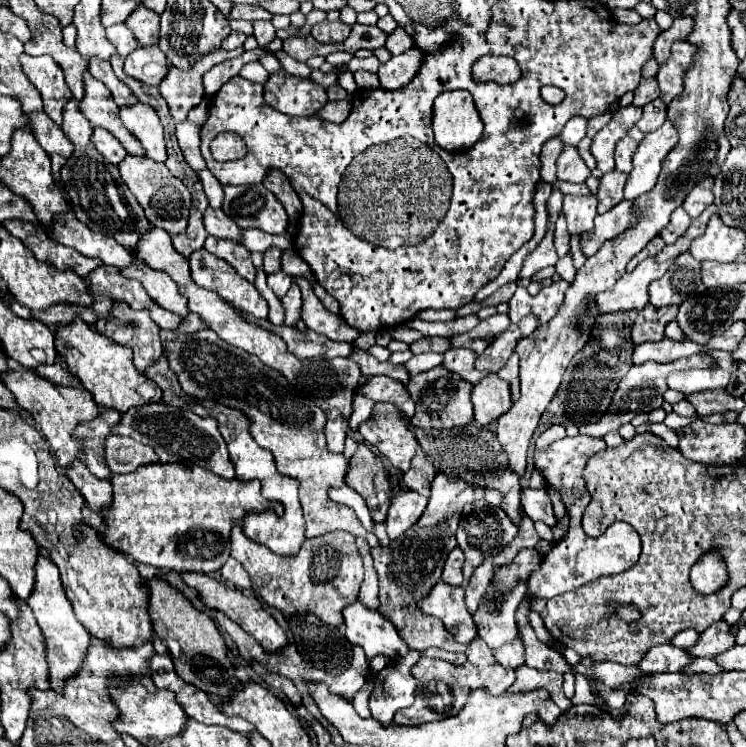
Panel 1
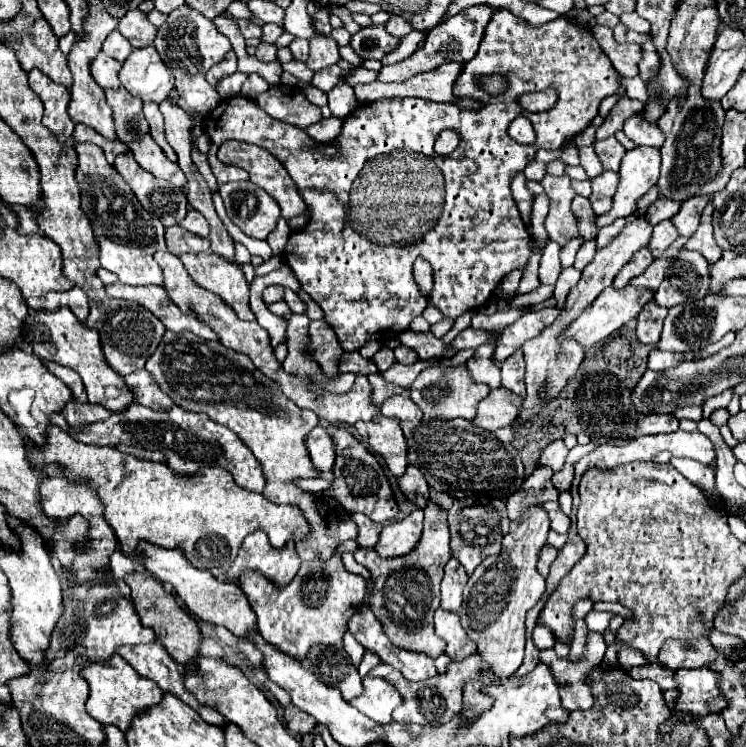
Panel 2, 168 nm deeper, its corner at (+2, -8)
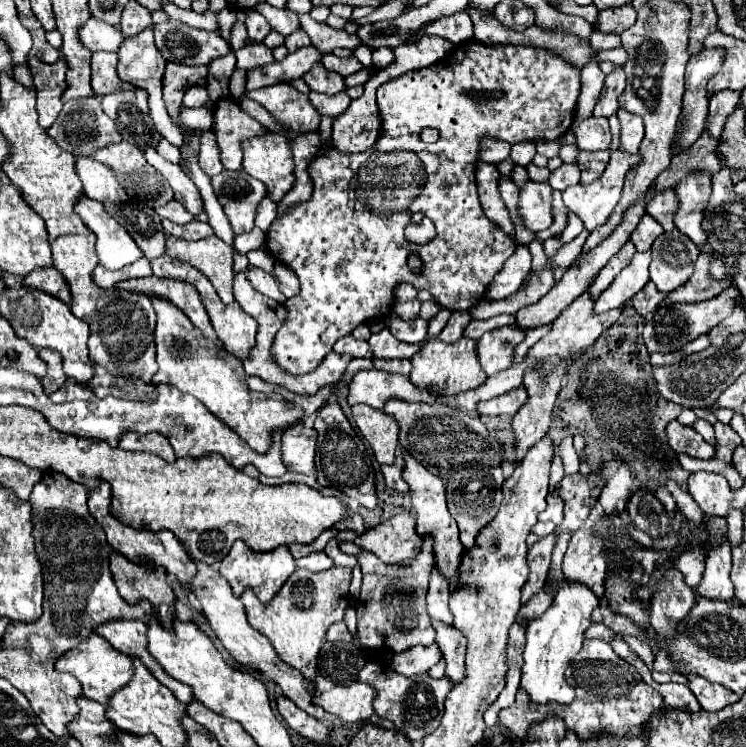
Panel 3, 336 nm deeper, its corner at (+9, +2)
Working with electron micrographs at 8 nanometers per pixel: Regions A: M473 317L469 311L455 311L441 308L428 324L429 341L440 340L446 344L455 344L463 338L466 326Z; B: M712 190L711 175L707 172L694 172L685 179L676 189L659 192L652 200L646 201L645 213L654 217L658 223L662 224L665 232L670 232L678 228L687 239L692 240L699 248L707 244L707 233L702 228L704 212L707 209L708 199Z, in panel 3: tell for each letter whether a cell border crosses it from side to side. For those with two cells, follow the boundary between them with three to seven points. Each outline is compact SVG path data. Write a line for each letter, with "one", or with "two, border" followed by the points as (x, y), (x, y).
A: two, border (452, 312), (439, 333), (429, 337)
B: two, border (675, 189), (674, 191), (678, 199), (678, 208), (673, 218), (675, 226)

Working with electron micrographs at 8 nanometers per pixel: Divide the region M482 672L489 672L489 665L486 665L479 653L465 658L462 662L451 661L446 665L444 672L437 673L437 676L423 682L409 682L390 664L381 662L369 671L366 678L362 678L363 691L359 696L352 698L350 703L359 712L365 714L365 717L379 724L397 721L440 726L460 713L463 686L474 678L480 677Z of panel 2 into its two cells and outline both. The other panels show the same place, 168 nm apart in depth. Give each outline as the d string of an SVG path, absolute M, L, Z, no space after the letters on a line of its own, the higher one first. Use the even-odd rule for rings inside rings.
M475 653L473 656L465 658L462 662L451 661L446 665L444 672L437 673L437 676L428 678L423 682L405 680L401 672L385 662L381 662L375 668L372 668L368 676L385 679L401 694L402 703L392 713L392 721L417 723L424 726L440 726L460 713L463 686L474 678L480 677L482 672L489 672L489 665L486 665L479 653Z
M374 676L362 678L363 691L351 699L351 706L379 724L392 722L392 713L401 705L401 694L385 679Z

